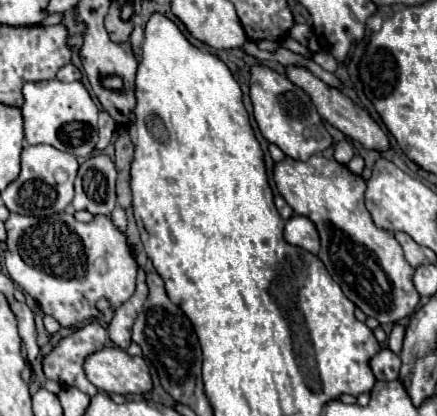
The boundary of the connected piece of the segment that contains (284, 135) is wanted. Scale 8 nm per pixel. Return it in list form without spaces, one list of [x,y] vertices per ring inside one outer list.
[[[252,65],[250,69],[250,99],[254,105],[254,119],[262,137],[280,147],[288,157],[296,161],[306,161],[310,155],[324,151],[332,145],[330,133],[322,125],[312,99],[296,87],[288,77],[272,71],[264,65]]]

